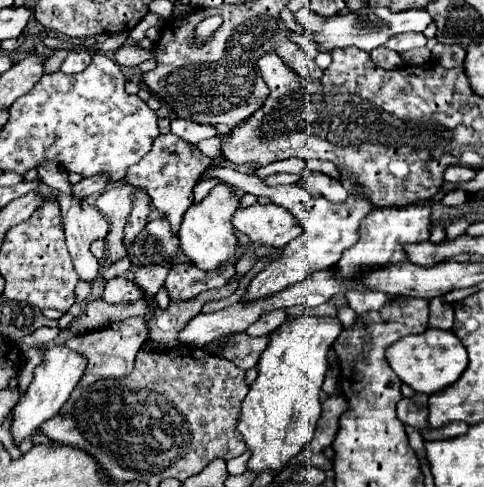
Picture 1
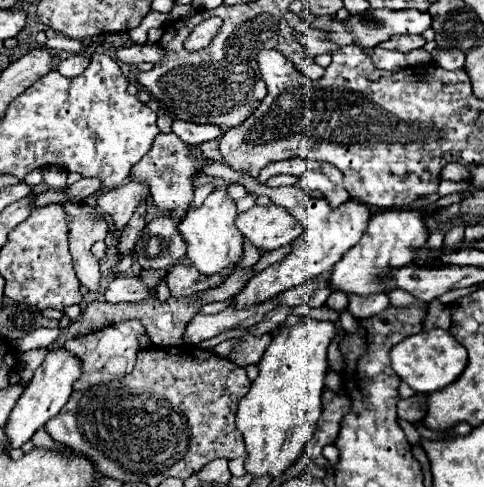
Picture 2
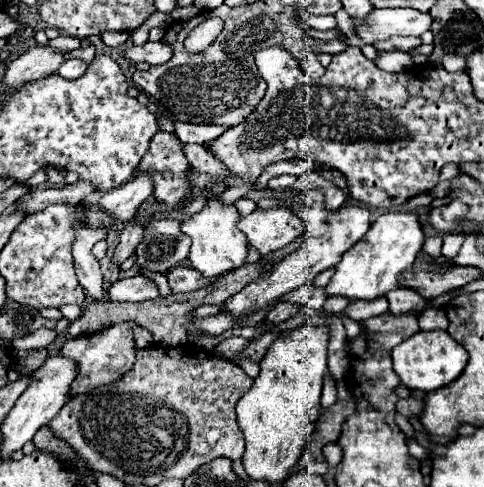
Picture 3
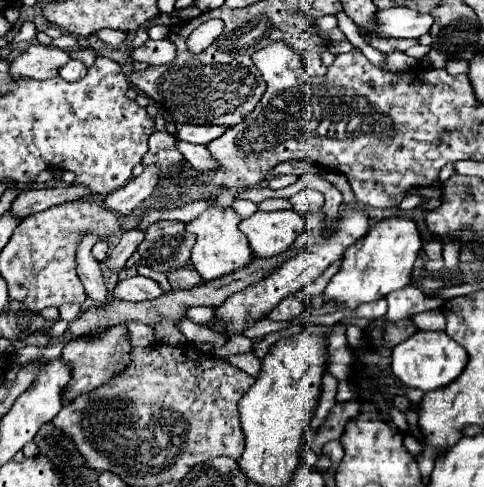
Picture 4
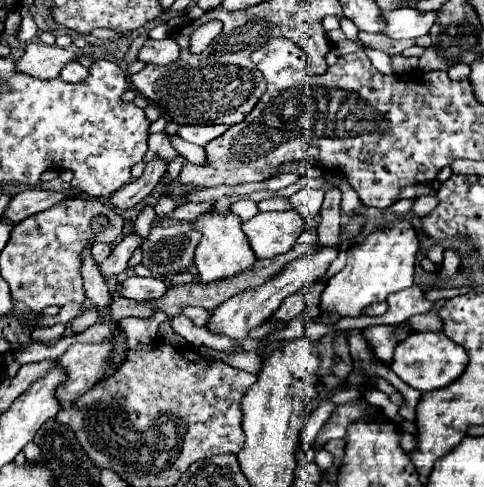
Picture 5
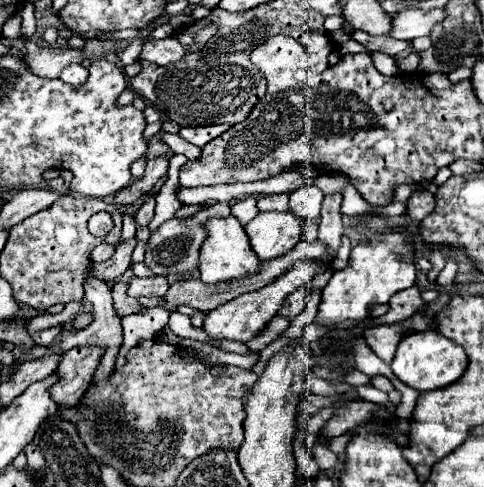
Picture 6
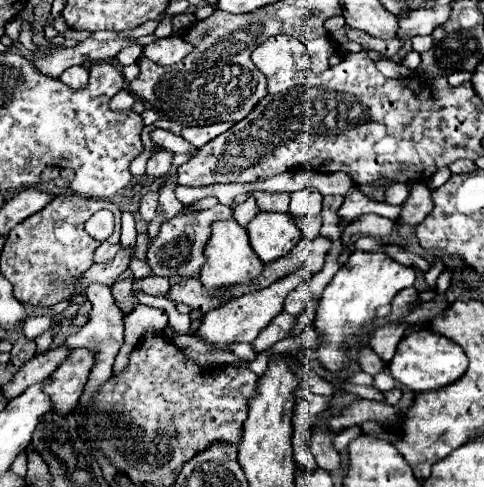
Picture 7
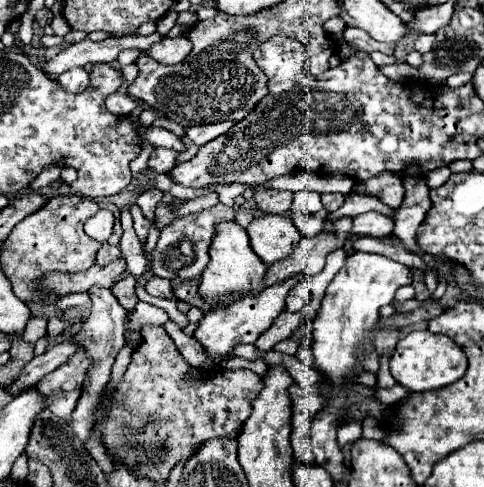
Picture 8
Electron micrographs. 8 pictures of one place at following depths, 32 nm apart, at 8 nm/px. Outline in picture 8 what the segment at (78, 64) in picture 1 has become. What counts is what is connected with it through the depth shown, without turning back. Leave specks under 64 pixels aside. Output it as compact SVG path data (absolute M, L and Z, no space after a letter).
M74 68L74 70L68 70L64 74L60 74L56 78L56 82L60 84L62 90L70 92L70 94L78 94L78 92L84 92L88 86L90 86L90 78L86 74L84 68Z

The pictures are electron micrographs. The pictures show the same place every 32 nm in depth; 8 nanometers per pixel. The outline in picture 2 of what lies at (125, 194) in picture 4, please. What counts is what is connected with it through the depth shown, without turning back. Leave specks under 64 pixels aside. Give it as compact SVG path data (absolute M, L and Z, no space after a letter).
M130 181L127 184L112 188L98 198L98 212L108 214L116 224L114 234L120 236L126 222L132 218L132 212L138 208L140 200L150 196L150 186L144 182Z

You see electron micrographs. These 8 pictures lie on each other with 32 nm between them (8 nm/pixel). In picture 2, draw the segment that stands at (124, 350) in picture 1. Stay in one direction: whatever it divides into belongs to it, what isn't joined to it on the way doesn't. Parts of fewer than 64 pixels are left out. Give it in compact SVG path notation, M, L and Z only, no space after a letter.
M126 320L108 328L102 328L98 332L86 334L86 336L76 336L70 338L64 344L64 350L76 356L82 362L82 374L80 380L76 380L74 390L86 390L96 384L104 384L110 380L120 380L124 374L132 372L134 362L136 362L136 352L139 350L138 334L142 334L144 328L136 320Z

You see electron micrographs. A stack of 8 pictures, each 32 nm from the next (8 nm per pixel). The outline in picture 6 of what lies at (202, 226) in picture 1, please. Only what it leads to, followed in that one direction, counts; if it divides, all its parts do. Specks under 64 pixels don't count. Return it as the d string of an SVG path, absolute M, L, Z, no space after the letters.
M234 216L220 218L220 220L210 220L208 222L208 238L204 240L200 248L200 280L204 284L220 284L220 282L234 282L242 280L246 276L254 276L260 270L260 260L252 252L248 244L248 236L240 222Z

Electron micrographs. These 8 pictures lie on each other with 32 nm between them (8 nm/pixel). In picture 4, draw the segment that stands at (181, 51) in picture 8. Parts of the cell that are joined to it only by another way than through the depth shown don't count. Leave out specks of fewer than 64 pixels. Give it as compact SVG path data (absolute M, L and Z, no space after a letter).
M168 38L146 40L144 46L132 50L132 60L146 64L170 64L176 58L176 44Z

